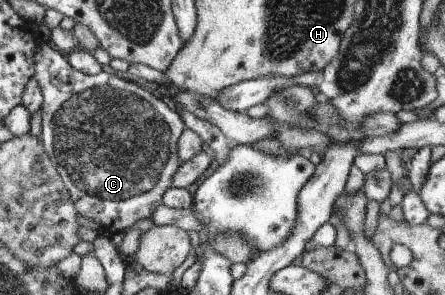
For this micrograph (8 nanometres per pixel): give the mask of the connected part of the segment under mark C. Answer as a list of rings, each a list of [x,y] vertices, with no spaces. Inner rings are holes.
[[[39,41],[33,55],[33,76],[42,95],[41,145],[60,175],[76,213],[97,223],[104,232],[126,232],[138,219],[149,219],[153,209],[162,203],[163,194],[180,164],[177,140],[183,122],[173,108],[152,94],[151,87],[137,86],[107,68],[94,76],[75,71],[64,57],[43,41]]]

